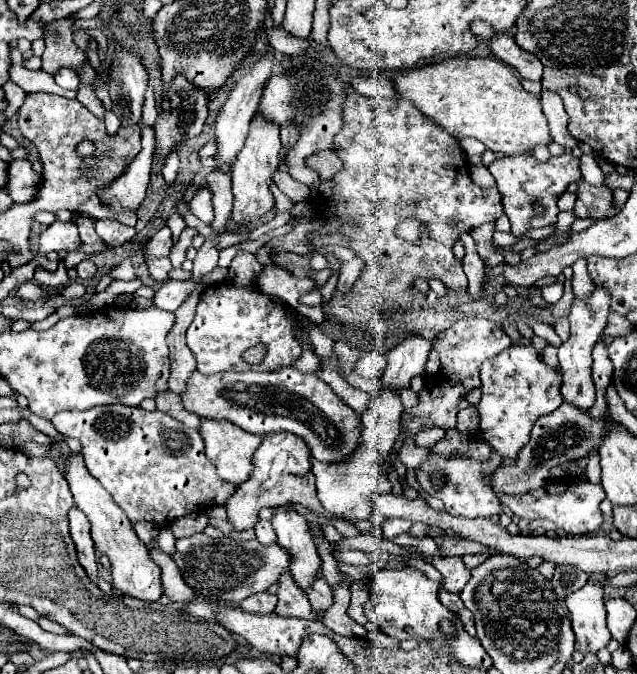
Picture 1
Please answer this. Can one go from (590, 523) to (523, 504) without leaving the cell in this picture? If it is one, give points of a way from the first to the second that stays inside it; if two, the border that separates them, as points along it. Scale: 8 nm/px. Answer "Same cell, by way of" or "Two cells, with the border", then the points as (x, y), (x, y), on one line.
Same cell, by way of (552, 501), (530, 506)

